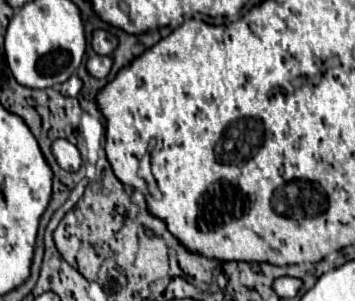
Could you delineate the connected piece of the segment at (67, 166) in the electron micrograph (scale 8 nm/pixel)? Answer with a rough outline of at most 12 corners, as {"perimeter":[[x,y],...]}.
{"perimeter":[[67,141],[53,143],[53,155],[65,171],[79,171],[83,157]]}

